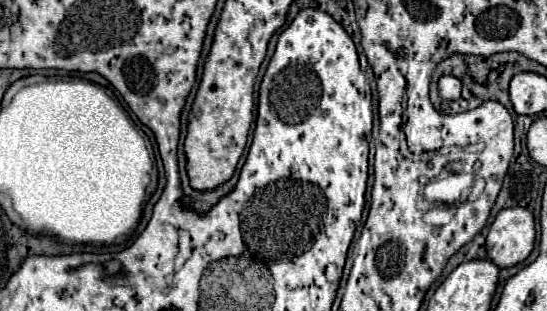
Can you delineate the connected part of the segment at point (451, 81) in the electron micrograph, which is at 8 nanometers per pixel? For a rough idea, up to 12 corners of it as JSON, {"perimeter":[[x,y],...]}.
{"perimeter":[[455,76],[439,80],[439,96],[455,100],[461,94],[461,82]]}

